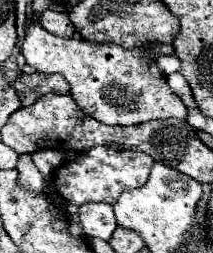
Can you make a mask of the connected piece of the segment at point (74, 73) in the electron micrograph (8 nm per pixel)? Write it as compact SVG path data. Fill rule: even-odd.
M31 19L21 53L27 65L31 65L35 71L63 75L71 85L69 93L81 111L105 125L139 125L151 119L187 119L187 107L169 91L165 75L155 65L155 57L161 53L171 55L173 47L153 47L153 55L143 59L141 51L57 37L45 31L37 19Z

